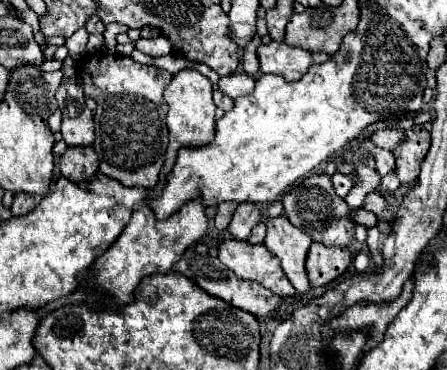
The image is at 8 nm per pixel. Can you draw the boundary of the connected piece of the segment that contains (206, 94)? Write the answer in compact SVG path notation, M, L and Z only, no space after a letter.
M192 67L182 69L174 75L170 85L164 91L164 101L168 103L166 125L170 131L170 153L176 155L182 147L204 147L214 141L214 111L216 105L212 101L212 83L208 77L198 73Z

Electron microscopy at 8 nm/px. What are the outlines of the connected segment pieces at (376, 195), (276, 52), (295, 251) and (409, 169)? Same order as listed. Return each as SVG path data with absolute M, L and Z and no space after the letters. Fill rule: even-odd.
M372 191L366 199L364 199L364 205L362 205L362 209L366 209L366 211L372 211L374 215L380 215L382 211L386 211L386 199L384 199L384 195L380 193L380 191Z
M272 41L270 45L258 47L258 59L260 59L260 71L280 75L286 81L296 81L304 71L308 71L314 63L324 63L330 59L330 55L324 53L308 53L300 47L290 47L286 43Z
M284 215L266 219L266 227L268 227L264 239L266 249L280 259L282 269L290 279L290 283L296 287L296 291L306 293L310 289L310 283L306 277L304 259L312 239L308 239L304 231L292 227L292 223Z
M414 125L406 131L404 143L394 151L398 179L418 179L424 155L430 149L430 133L422 125Z

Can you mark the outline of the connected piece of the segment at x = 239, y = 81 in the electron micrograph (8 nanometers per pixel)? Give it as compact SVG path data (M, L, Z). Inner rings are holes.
M232 73L226 77L220 77L218 81L218 89L226 95L230 95L232 99L240 97L240 95L248 95L254 91L254 77L246 75L246 73Z

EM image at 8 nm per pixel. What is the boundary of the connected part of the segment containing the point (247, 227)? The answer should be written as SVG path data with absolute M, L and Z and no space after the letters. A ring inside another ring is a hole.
M240 203L228 225L228 233L234 239L248 239L252 227L262 221L262 211L252 203Z

